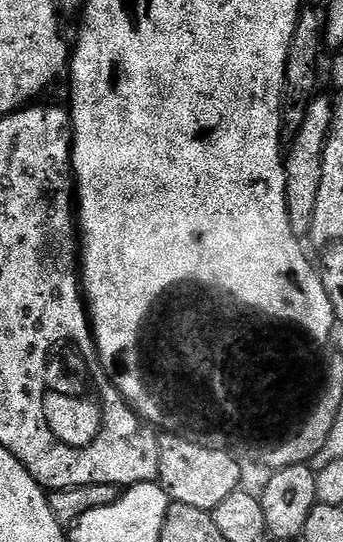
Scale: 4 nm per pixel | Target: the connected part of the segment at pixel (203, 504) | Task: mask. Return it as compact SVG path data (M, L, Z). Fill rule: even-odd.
M174 439L170 447L168 443L168 454L164 459L164 483L169 494L181 506L212 513L218 508L220 501L232 497L232 493L243 486L242 467L238 464L239 456L233 450L222 445L211 445L206 441L198 442L202 443L193 443L190 439Z

